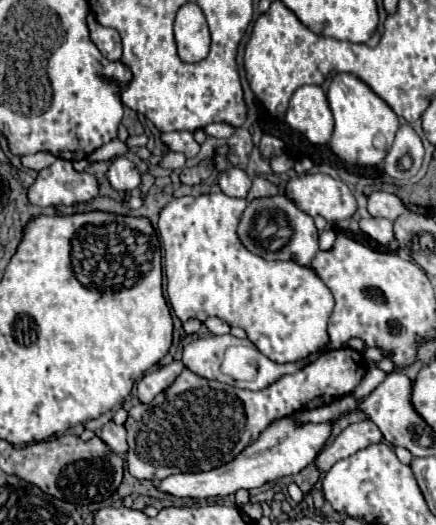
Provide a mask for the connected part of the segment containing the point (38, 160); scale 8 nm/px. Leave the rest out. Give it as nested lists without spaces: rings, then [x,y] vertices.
[[[37,152],[37,154],[31,154],[31,156],[23,156],[21,162],[25,168],[31,168],[31,170],[43,170],[47,166],[51,166],[57,158],[49,152]]]

